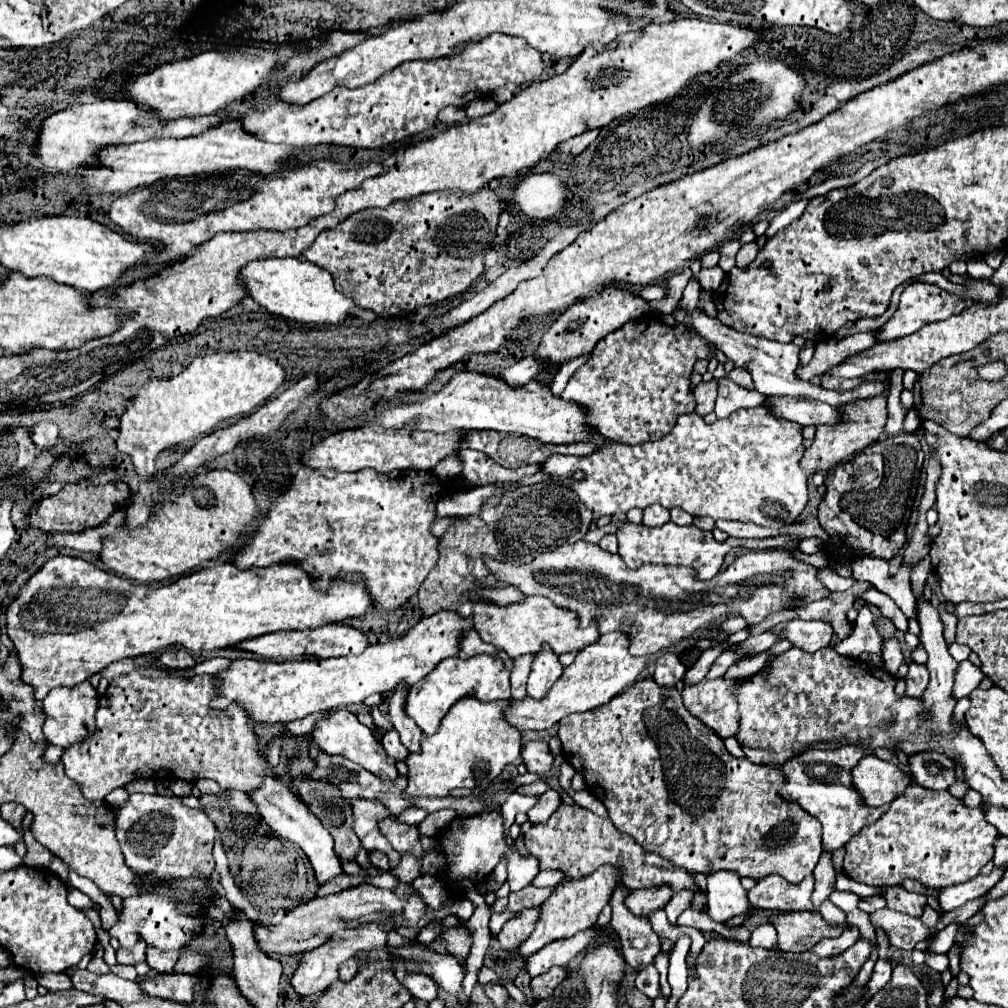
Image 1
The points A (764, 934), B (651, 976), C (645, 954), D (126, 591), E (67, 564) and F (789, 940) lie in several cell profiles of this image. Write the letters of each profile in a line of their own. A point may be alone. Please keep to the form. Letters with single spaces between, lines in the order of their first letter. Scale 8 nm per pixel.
A
B
C
D E
F

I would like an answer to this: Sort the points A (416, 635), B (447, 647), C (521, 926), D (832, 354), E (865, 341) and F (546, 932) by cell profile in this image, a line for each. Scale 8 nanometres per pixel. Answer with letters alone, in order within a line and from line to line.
A B
C
D E
F

